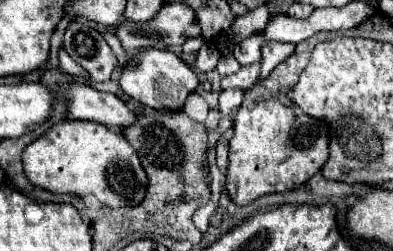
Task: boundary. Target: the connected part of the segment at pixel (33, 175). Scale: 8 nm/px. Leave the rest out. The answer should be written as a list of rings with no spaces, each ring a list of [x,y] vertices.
[[[58,121],[32,141],[22,155],[28,181],[52,193],[70,193],[78,197],[96,195],[108,207],[132,207],[144,199],[146,173],[138,153],[128,145],[122,133],[96,121]]]

